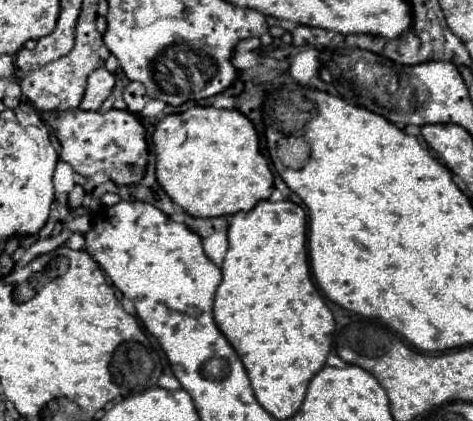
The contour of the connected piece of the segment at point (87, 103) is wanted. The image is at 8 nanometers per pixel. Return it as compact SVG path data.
M104 67L94 69L86 81L86 93L80 101L82 109L100 109L102 101L106 99L108 91L114 85L114 75L108 73Z

